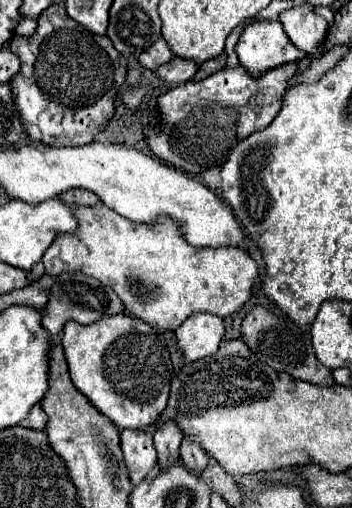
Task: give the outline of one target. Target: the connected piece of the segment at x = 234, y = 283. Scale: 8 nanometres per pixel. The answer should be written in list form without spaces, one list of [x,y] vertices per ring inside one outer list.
[[[101,201],[93,207],[75,207],[77,233],[61,233],[45,251],[45,271],[55,277],[63,271],[81,271],[111,287],[123,301],[125,311],[159,327],[177,329],[191,313],[207,311],[227,317],[247,303],[257,279],[257,263],[241,247],[197,249],[177,233],[173,217],[135,223],[113,213]]]

